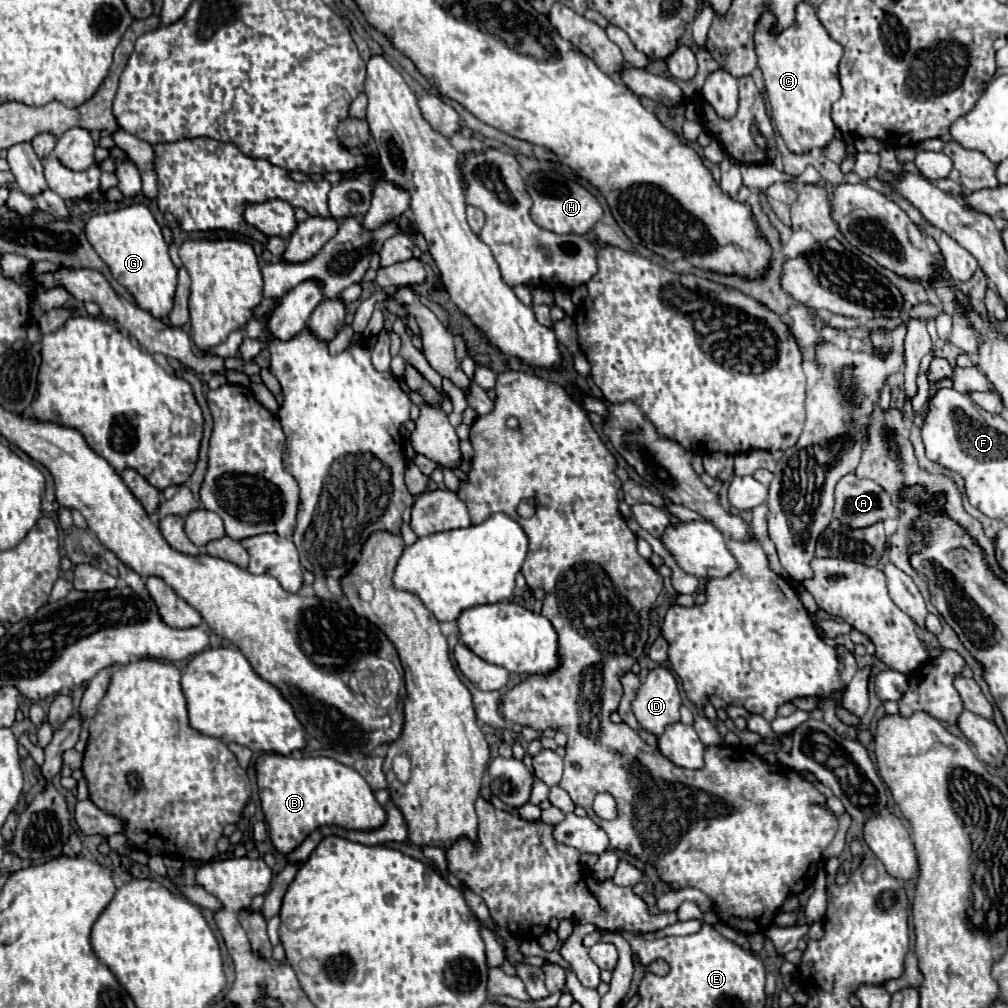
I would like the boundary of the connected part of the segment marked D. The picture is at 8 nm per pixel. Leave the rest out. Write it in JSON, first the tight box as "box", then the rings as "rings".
{"box":[632,667,682,737],"rings":[[[658,667],[650,671],[646,681],[640,685],[632,709],[642,729],[660,737],[668,725],[680,721],[680,705],[682,699],[676,679],[670,671]]]}

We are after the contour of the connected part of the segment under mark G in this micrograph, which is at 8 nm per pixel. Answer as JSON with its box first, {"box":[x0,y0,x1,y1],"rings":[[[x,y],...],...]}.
{"box":[86,203,178,319],"rings":[[[136,203],[112,213],[94,215],[86,223],[86,237],[102,261],[108,265],[114,279],[126,287],[140,309],[148,311],[156,319],[168,317],[174,305],[178,271],[170,261],[168,245],[162,237],[160,225],[146,205]]]}

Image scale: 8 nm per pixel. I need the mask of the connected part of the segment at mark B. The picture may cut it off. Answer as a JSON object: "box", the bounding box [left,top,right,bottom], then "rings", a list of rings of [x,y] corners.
{"box":[255,753,386,855],"rings":[[[264,753],[255,761],[256,783],[258,783],[258,795],[260,805],[267,825],[269,838],[276,851],[282,855],[288,855],[292,849],[296,849],[312,831],[316,831],[322,825],[338,825],[344,829],[354,831],[372,831],[384,825],[386,811],[376,801],[372,789],[356,773],[352,767],[346,767],[334,759],[328,757],[284,757],[276,753]]]}

